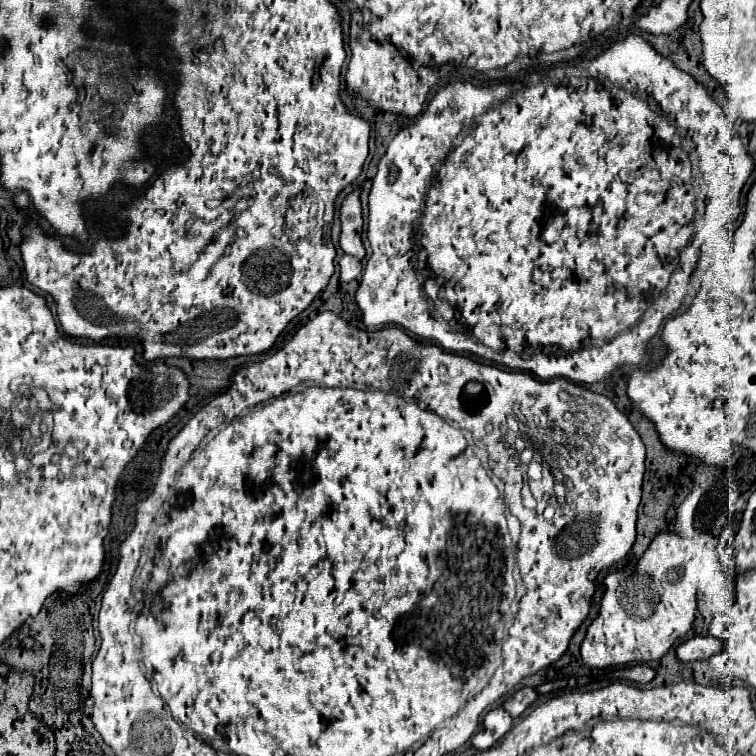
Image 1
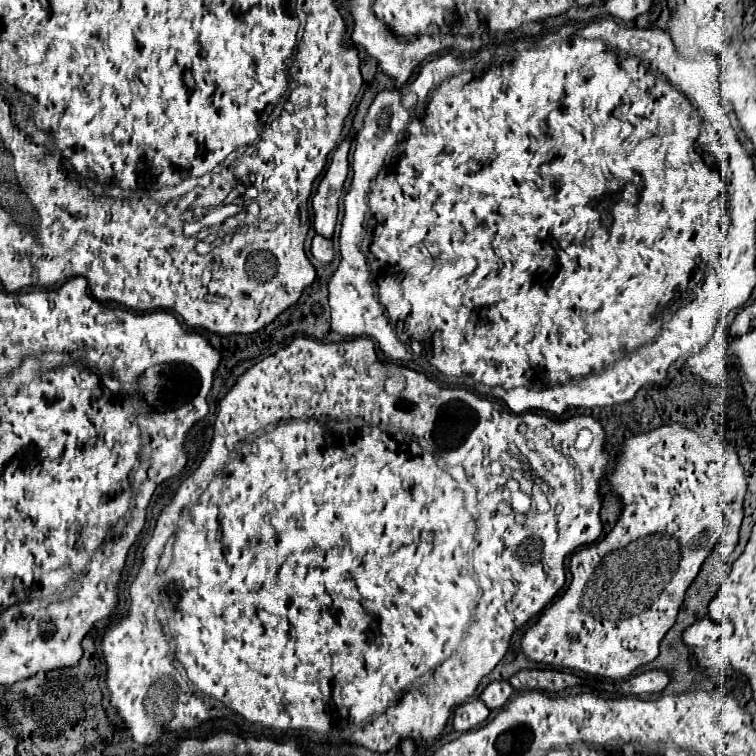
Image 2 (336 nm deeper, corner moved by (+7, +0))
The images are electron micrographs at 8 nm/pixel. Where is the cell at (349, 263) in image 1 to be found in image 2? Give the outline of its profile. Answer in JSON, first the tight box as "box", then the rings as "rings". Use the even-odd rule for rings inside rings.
{"box":[310,234,334,262],"rings":[[[316,234],[316,236],[312,238],[312,248],[310,248],[310,252],[312,252],[312,256],[314,256],[316,260],[320,260],[320,262],[330,262],[330,260],[334,258],[332,240]]]}

